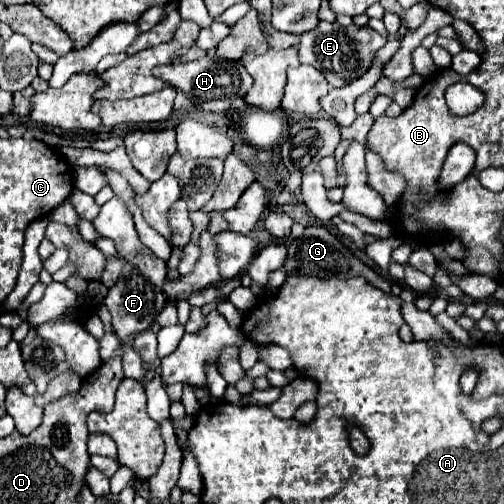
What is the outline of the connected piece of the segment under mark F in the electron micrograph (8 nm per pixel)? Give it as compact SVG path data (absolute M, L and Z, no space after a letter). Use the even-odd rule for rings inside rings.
M118 197L110 199L108 203L104 203L100 207L100 217L96 217L96 221L92 221L92 225L102 237L110 237L116 243L116 251L118 251L120 259L126 261L120 279L116 281L116 285L108 291L108 295L104 299L104 305L112 313L114 333L122 341L126 341L126 339L146 331L156 321L158 313L166 305L166 295L162 291L162 285L166 279L166 261L158 261L158 257L148 247L142 245L142 241L138 239L138 233L134 229L132 215L128 213L128 209L124 207L124 203Z

